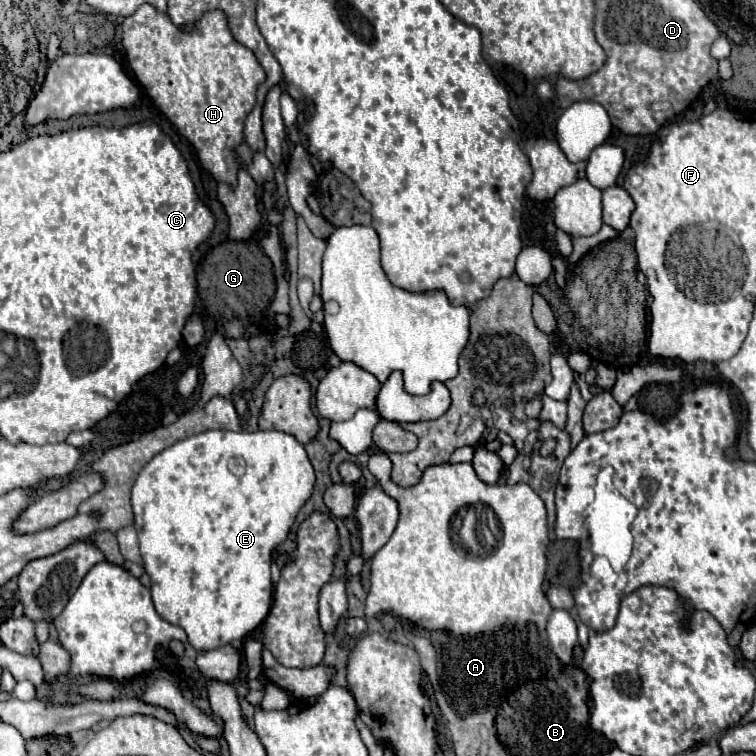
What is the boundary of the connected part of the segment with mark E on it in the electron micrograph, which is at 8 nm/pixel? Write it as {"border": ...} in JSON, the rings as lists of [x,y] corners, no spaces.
{"border":[[[210,429],[164,449],[140,471],[132,487],[132,507],[134,507],[134,527],[138,531],[144,569],[152,581],[152,587],[150,587],[152,599],[160,617],[174,625],[180,625],[186,631],[188,641],[194,649],[204,651],[204,649],[216,649],[234,641],[242,641],[266,619],[270,611],[270,603],[272,603],[272,579],[270,579],[272,549],[280,545],[282,541],[286,541],[288,531],[300,507],[312,495],[312,487],[314,487],[314,469],[310,465],[310,459],[302,443],[298,443],[292,435],[282,433],[282,431],[254,431],[254,433],[240,431],[238,433],[238,431],[226,431],[226,429]]]}

